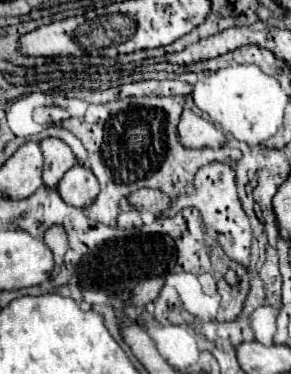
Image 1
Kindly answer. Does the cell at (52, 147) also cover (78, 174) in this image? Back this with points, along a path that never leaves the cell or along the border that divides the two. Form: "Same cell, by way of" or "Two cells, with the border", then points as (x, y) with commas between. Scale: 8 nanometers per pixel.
Two cells, with the border (57, 188), (57, 185), (59, 184), (59, 181), (61, 181), (61, 179), (63, 178), (63, 175), (65, 175), (65, 173), (78, 162)

